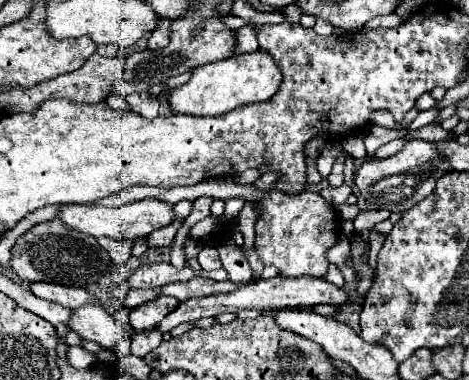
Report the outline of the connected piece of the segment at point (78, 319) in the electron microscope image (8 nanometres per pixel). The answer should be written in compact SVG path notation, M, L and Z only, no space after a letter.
M84 305L82 309L76 309L70 317L68 327L84 339L98 343L102 349L114 349L122 339L122 329L98 305Z

